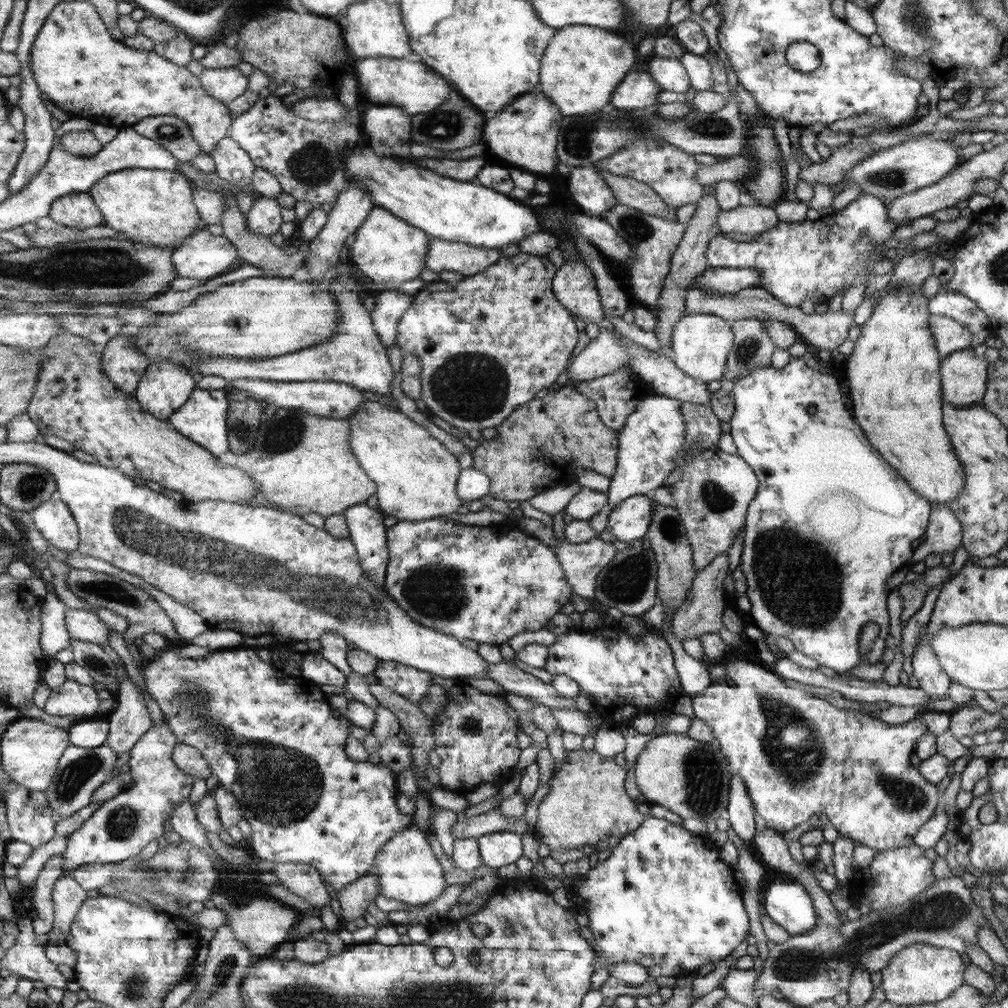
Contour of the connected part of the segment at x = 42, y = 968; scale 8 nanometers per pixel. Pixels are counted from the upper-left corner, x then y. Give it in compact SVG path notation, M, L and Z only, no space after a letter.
M20 917L17 921L20 934L16 945L4 952L1 960L3 969L18 974L20 978L40 980L47 986L55 986L66 990L67 978L61 973L59 965L46 958L45 948L36 944L36 934L29 917Z

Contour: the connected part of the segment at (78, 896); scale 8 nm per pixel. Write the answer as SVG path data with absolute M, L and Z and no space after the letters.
M61 873L61 877L54 886L52 902L54 903L54 925L48 935L50 945L63 945L67 942L71 932L71 924L82 904L88 899L88 892L84 891L70 874Z

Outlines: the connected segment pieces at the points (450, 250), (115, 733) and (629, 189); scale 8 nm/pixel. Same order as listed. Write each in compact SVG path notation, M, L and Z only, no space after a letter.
M430 237L428 268L434 272L451 270L466 277L474 276L501 260L499 249L484 249Z
M129 676L118 684L115 704L108 713L110 733L106 745L118 752L128 752L152 727L142 689Z
M603 168L598 172L604 177L618 204L629 206L640 212L669 221L676 221L676 210L647 184L628 176L618 176Z

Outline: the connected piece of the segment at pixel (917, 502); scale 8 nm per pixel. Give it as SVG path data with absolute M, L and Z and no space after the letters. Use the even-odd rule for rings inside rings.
M802 358L790 359L784 368L774 368L772 365L764 368L751 370L747 376L733 380L730 394L734 398L734 415L728 422L732 430L730 435L738 449L738 456L754 470L759 478L759 490L756 492L755 500L751 501L747 510L746 526L744 526L744 545L742 548L741 562L739 567L746 577L746 596L751 602L749 615L753 618L754 625L759 627L764 634L772 634L776 638L784 636L788 638L794 648L810 658L814 658L820 666L828 667L838 675L848 675L853 668L862 662L858 645L860 632L868 622L878 624L878 637L872 644L868 655L868 662L872 665L879 665L884 654L884 640L888 636L888 610L886 610L887 580L904 566L912 556L912 542L924 534L928 527L928 516L931 516L932 506L930 501L921 495L906 479L903 479L886 460L880 455L876 446L868 442L868 438L862 428L856 424L854 416L848 412L848 408L842 402L842 390L838 386L838 380L830 374L820 374L810 370ZM808 406L816 406L816 414L808 412Z

